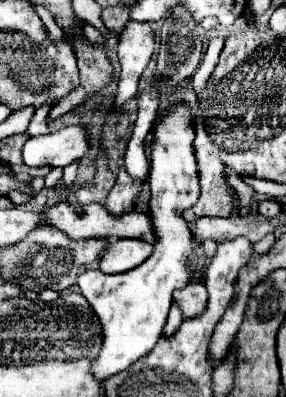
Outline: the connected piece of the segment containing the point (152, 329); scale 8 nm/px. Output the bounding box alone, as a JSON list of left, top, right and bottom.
[79,104,199,380]

